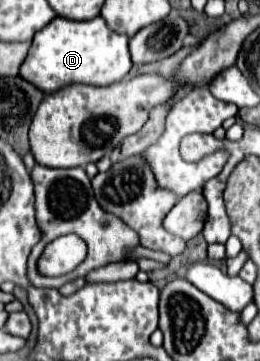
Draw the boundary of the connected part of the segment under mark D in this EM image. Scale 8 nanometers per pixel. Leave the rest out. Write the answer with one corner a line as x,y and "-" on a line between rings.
56,17
34,35
30,55
26,57
26,63
22,63
20,75
22,79
30,79
44,93
52,93
68,83
110,85
122,81
130,73
132,61
128,39
128,35
112,31
102,17
94,17
90,21

